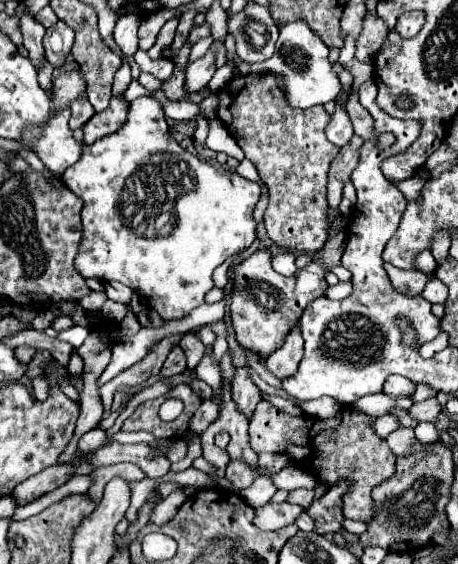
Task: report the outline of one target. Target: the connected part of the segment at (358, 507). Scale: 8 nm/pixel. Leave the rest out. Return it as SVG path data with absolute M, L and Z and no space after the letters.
M270 401L260 403L250 417L250 447L256 453L284 453L294 459L294 463L308 469L316 457L316 469L322 471L322 477L330 485L342 477L350 479L352 489L344 495L344 513L346 519L356 521L368 521L372 517L372 485L378 485L394 475L396 455L386 445L386 439L380 439L368 425L368 415L362 415L352 407L344 407L336 419L322 421L308 415L292 417L276 409Z

